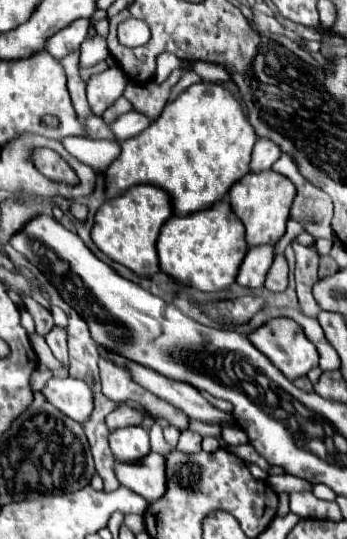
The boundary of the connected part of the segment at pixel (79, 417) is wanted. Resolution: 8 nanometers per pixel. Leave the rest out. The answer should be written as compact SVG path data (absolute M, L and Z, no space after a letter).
M50 379L42 393L50 399L50 403L54 403L54 407L78 423L88 421L94 411L92 389L82 379Z

